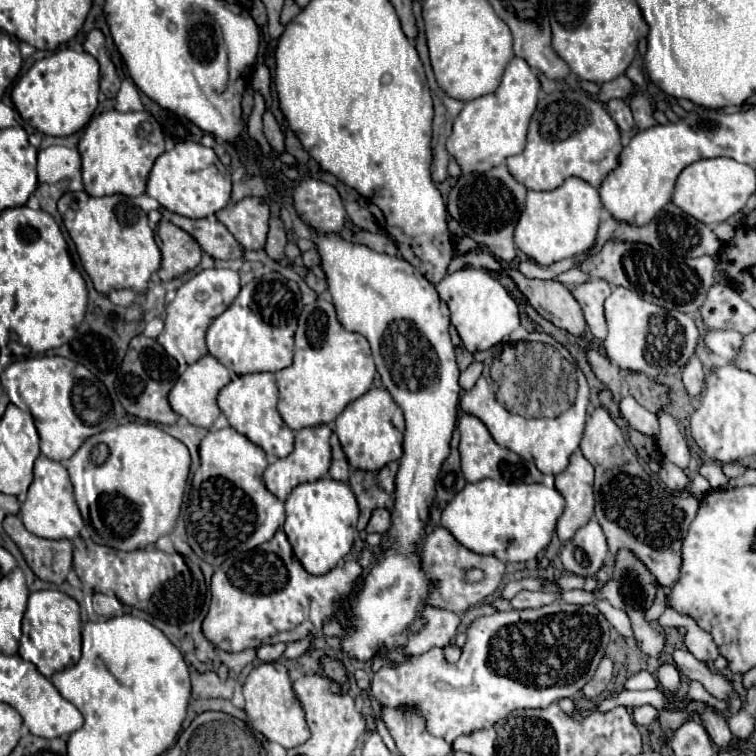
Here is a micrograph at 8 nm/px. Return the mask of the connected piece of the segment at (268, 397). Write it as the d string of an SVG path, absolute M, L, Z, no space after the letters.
M273 373L233 377L231 383L219 391L217 405L227 417L229 425L241 435L245 435L251 443L259 445L267 455L287 457L293 451L293 431L283 423L277 411L277 383Z

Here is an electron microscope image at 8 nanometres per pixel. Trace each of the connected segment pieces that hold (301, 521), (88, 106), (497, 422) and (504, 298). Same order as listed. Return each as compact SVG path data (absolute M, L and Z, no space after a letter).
M323 477L313 483L297 485L285 501L285 513L287 539L293 547L295 557L311 575L325 575L351 551L359 507L355 503L351 487L343 481Z
M63 49L37 61L31 69L25 73L27 77L23 75L23 81L29 85L21 85L19 93L15 91L15 95L21 97L15 97L11 93L13 103L23 121L27 121L31 127L39 129L45 135L65 137L81 131L89 123L93 111L97 109L97 95L99 95L97 59L85 51L79 53L73 49Z
M577 370L577 401L575 405L565 411L563 415L555 417L555 419L525 419L521 415L513 415L509 413L497 399L495 395L489 391L487 381L481 377L473 389L465 391L465 395L461 395L461 409L465 409L467 413L479 417L487 429L491 431L493 439L501 445L507 447L511 451L515 451L517 455L521 455L527 461L533 461L537 465L537 469L543 475L559 475L567 469L569 457L577 451L579 447L579 439L583 437L583 427L587 421L587 407L589 407L589 385L585 375Z
M465 267L461 271L455 271L437 285L437 291L439 297L447 301L447 307L451 311L451 323L455 325L463 347L471 353L491 349L493 345L501 343L505 335L513 333L519 327L517 303L505 291L499 279L487 269Z

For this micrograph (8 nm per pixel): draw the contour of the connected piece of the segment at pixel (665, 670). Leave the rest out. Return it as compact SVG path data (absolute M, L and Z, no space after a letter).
M661 663L659 665L659 669L657 669L657 681L659 681L659 685L663 687L663 691L667 693L667 695L677 695L677 691L679 691L679 671L677 671L677 667L673 665L673 663Z

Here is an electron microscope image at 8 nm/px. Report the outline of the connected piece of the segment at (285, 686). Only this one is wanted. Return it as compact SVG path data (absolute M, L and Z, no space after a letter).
M261 663L257 665L245 679L243 685L245 695L245 713L251 721L251 725L273 743L283 745L285 749L297 747L309 739L309 729L305 723L303 709L293 693L287 669L281 663Z

